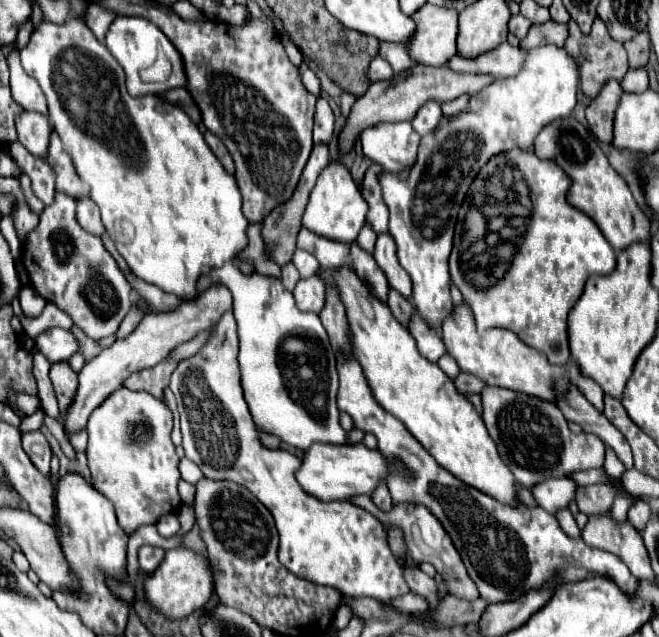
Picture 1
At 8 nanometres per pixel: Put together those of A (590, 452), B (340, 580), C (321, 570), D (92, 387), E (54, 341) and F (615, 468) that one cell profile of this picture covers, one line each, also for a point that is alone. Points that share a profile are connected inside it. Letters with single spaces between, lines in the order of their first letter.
A
B C
D
E
F

